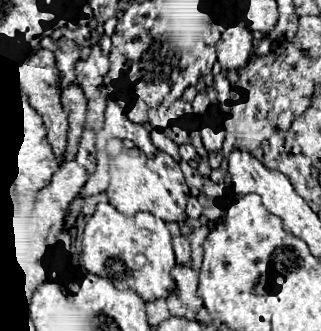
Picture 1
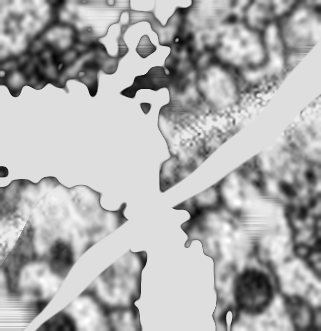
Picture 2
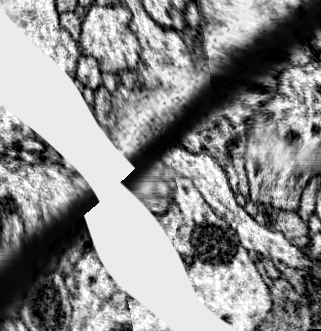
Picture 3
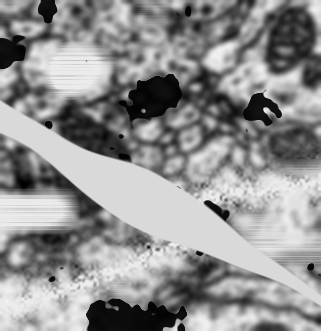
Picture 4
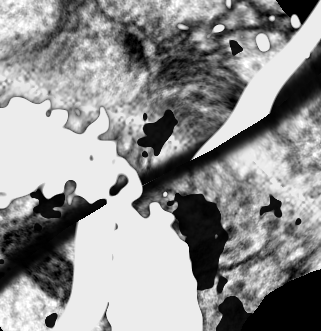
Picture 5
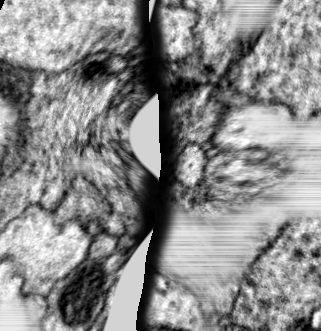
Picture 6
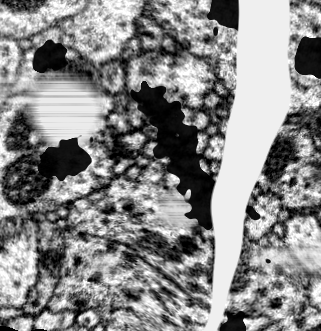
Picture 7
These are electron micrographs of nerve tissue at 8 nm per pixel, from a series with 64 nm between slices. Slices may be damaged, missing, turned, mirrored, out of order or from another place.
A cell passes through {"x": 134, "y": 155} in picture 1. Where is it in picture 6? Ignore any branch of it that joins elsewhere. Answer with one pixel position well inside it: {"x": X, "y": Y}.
{"x": 82, "y": 203}

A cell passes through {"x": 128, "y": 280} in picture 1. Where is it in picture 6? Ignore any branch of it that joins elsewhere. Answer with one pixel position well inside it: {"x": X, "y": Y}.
{"x": 51, "y": 253}

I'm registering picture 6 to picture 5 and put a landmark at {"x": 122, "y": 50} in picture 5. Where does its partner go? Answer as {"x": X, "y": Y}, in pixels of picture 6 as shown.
{"x": 81, "y": 82}

